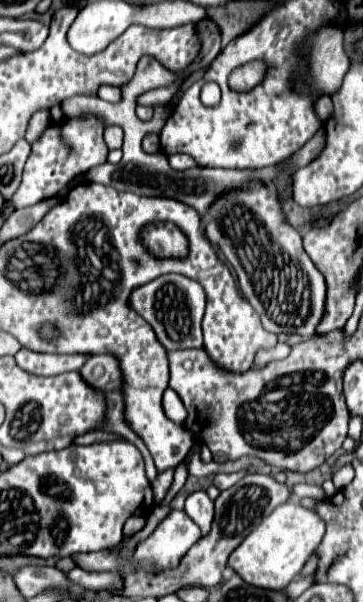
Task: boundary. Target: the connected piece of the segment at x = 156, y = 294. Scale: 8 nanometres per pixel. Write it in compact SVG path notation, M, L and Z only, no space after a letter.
M184 275L158 277L152 283L138 287L132 293L132 307L154 327L158 341L166 349L202 347L200 321L206 307L206 295L200 283L196 283L194 279L188 279Z

